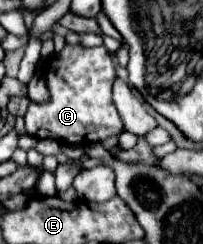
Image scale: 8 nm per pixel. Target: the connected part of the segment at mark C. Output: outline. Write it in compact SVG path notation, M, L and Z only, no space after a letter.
M65 44L65 48L49 58L43 78L49 88L49 100L43 104L29 102L25 114L25 134L33 138L53 138L63 144L87 146L123 132L123 122L111 98L115 66L105 46L83 48Z

